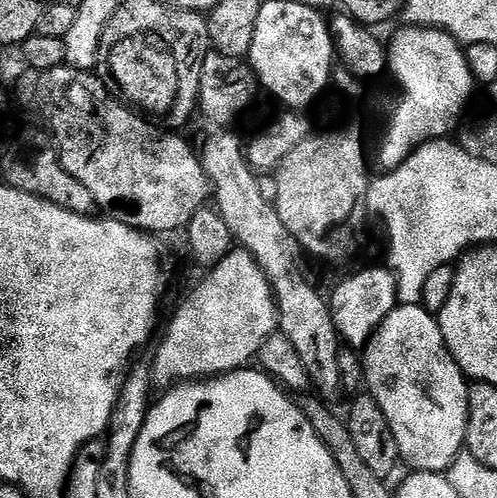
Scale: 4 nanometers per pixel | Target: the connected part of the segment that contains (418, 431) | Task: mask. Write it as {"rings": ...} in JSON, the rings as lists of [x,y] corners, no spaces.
{"rings":[[[398,305],[364,345],[363,364],[364,386],[388,424],[400,462],[405,462],[413,471],[445,473],[465,446],[470,384],[460,365],[446,351],[436,318],[420,305]]]}

